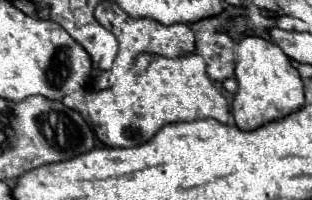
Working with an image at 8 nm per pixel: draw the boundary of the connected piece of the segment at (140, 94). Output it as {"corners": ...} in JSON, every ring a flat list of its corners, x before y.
{"corners":[[141,54,131,72,121,74,107,90,89,92,87,100,89,118,95,126,97,138,105,146,137,146,147,142,167,122,215,118,221,124,229,124,231,120,227,98,207,76,199,54,179,58]]}

